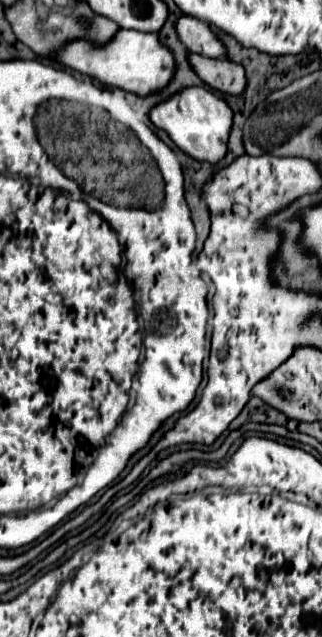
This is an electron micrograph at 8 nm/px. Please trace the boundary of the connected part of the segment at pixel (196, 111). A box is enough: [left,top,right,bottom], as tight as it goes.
[149,87,233,163]

